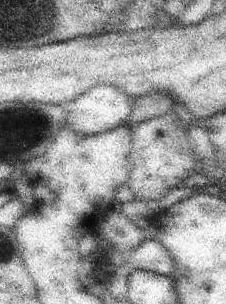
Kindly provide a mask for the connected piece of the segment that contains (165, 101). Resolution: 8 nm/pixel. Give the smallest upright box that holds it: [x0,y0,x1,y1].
[125,93,176,128]

